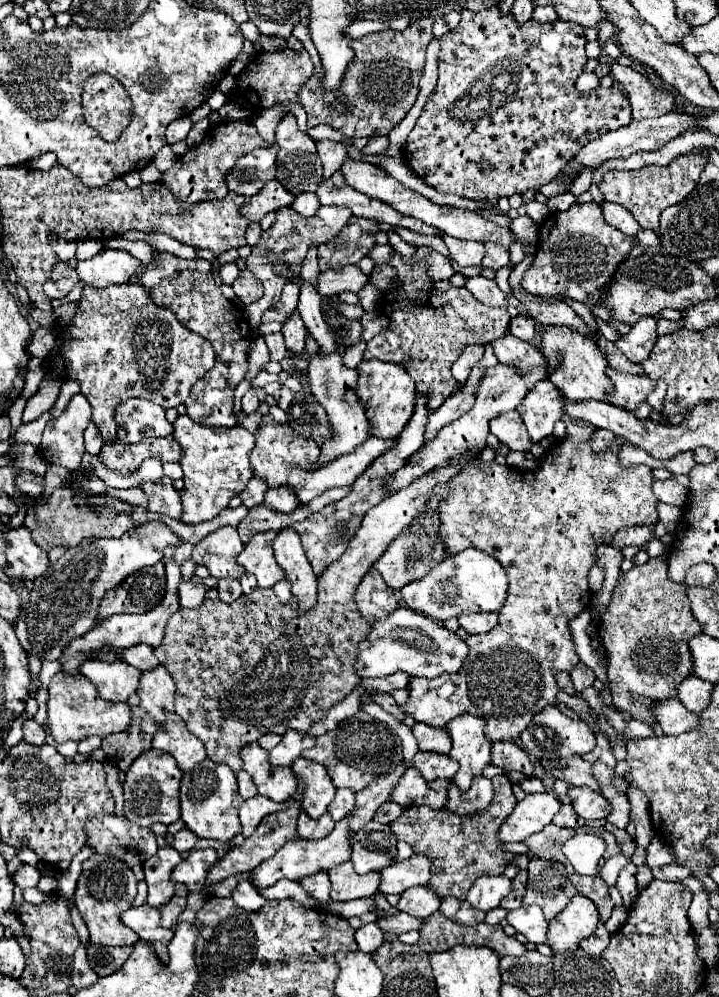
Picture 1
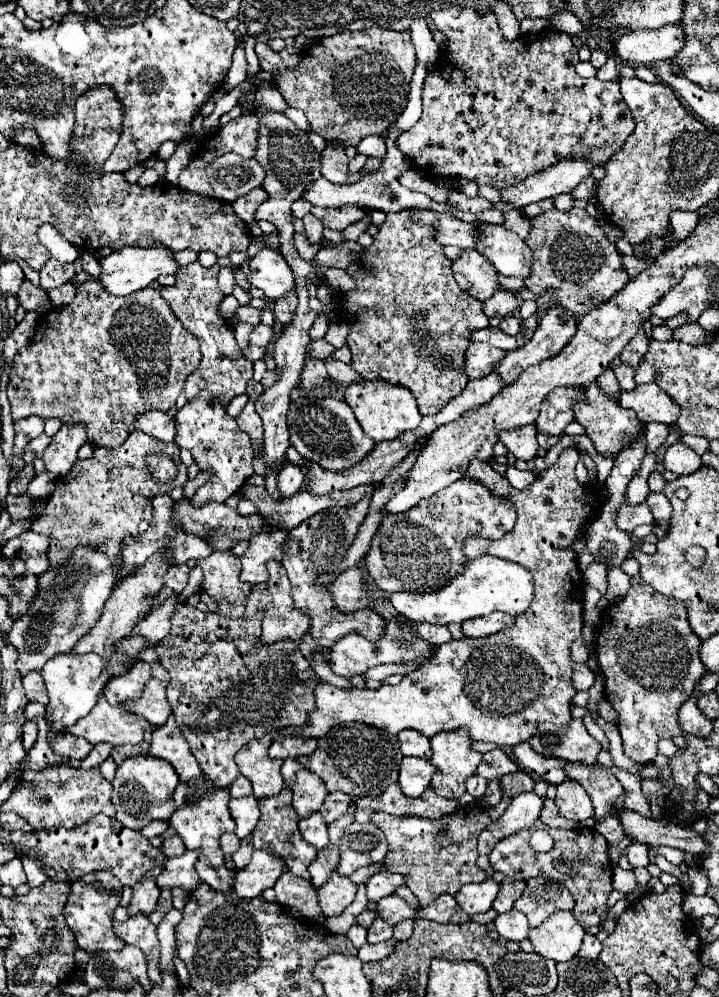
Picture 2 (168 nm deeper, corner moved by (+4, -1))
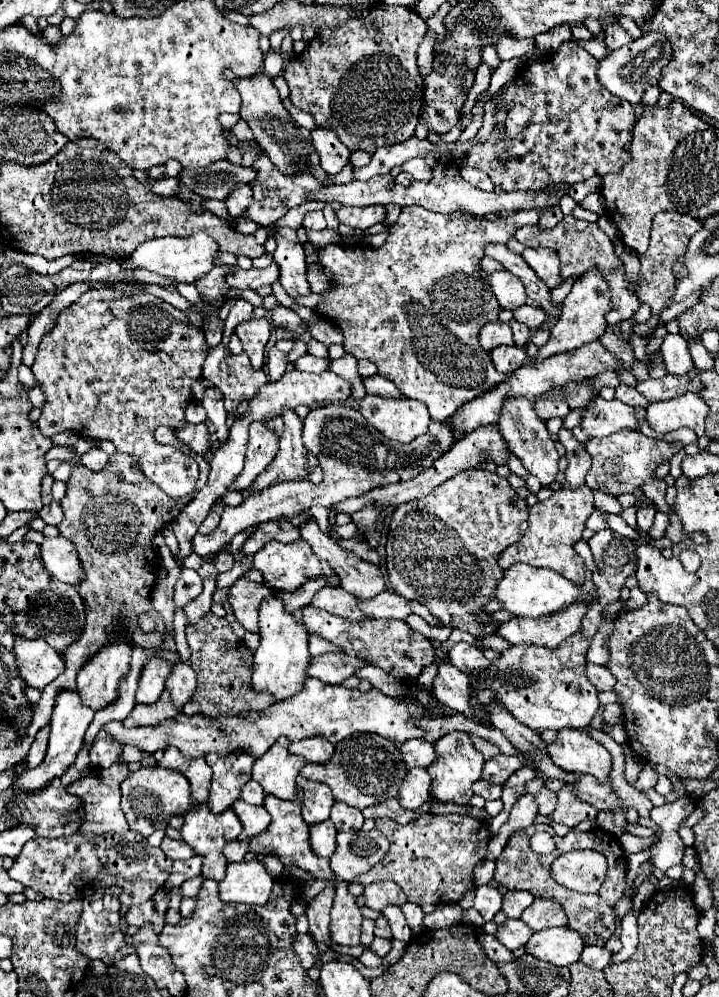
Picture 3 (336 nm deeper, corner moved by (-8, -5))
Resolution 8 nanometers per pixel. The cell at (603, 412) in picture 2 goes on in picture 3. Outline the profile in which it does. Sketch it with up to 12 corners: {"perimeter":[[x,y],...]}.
{"perimeter":[[622,430],[590,438],[586,484],[610,496],[640,488],[670,512],[654,476],[684,444]]}

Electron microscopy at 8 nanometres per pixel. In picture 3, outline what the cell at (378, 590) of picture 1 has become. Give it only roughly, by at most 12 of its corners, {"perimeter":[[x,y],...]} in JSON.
{"perimeter":[[322,588],[308,606],[358,622],[356,596]]}

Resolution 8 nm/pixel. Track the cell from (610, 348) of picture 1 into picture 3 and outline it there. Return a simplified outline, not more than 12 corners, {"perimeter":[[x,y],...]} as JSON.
{"perimeter":[[626,384],[616,388],[616,398],[628,406],[646,408],[648,400]]}

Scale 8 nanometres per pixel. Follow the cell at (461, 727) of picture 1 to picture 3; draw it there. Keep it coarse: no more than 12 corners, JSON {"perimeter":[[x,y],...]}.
{"perimeter":[[466,732],[436,744],[428,766],[438,802],[470,804],[484,758]]}

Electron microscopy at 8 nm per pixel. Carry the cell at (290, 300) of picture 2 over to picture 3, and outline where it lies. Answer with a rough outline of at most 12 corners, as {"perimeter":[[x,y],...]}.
{"perimeter":[[274,228],[272,258],[290,298],[308,296],[304,248],[294,228]]}

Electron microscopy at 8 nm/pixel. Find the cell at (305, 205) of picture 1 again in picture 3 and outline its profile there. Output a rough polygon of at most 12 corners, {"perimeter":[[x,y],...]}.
{"perimeter":[[308,212],[302,222],[308,230],[324,230],[324,214]]}

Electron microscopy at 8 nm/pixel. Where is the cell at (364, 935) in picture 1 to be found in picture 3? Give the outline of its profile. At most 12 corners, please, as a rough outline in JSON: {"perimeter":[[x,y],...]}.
{"perimeter":[[362,920],[362,946],[374,940],[374,920]]}

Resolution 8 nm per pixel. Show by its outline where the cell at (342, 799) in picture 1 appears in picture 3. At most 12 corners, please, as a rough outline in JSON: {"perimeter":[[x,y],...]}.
{"perimeter":[[344,802],[332,806],[330,820],[342,832],[360,830],[364,816]]}

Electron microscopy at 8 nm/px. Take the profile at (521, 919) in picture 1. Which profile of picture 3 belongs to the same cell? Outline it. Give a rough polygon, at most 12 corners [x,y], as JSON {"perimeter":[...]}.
{"perimeter":[[506,920],[496,940],[508,950],[522,948],[532,928],[522,920]]}

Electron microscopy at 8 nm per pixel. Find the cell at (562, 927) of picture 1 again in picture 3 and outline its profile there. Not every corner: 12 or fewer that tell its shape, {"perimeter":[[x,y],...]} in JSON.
{"perimeter":[[562,926],[534,932],[524,948],[538,960],[570,966],[584,942]]}

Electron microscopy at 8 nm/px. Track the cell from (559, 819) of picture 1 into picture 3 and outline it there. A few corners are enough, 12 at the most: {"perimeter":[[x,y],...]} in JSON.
{"perimeter":[[546,786],[536,794],[538,814],[550,816],[556,794]]}

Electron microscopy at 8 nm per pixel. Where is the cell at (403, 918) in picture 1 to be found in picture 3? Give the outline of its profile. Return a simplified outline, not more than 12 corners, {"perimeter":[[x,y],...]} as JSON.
{"perimeter":[[374,938],[370,950],[384,958],[392,948],[386,938]]}

